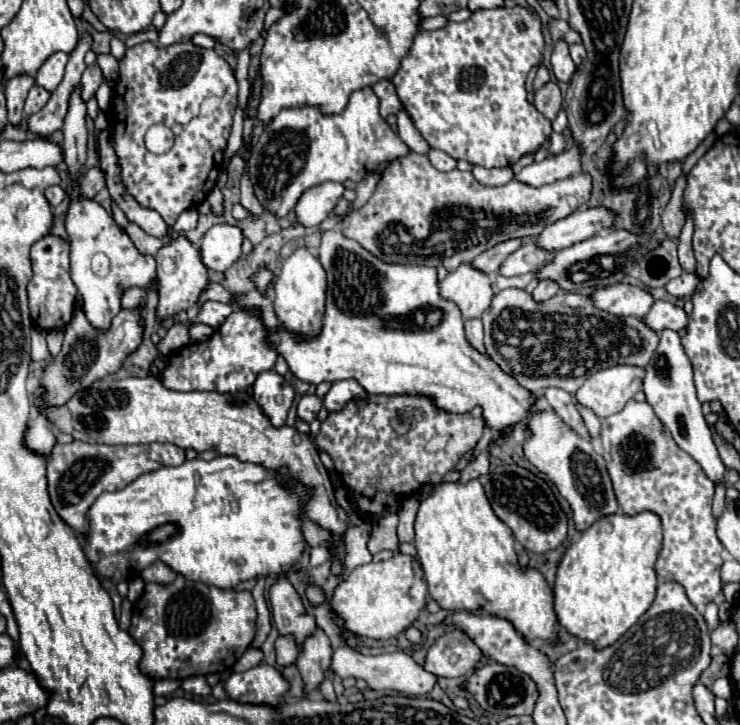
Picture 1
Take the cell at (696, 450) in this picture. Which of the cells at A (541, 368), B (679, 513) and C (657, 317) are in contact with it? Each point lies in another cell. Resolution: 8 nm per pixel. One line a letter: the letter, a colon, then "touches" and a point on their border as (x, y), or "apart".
A: touches (654, 350)
B: touches (678, 445)
C: touches (669, 329)

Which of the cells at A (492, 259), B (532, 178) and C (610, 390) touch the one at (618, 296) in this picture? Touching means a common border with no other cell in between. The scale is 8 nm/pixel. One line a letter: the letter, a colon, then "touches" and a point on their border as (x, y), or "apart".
A: apart
B: apart
C: apart

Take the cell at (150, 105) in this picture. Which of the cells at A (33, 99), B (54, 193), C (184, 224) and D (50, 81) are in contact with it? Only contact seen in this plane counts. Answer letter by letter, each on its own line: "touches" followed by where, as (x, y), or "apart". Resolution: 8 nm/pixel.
A: apart
B: apart
C: touches (180, 214)
D: apart

